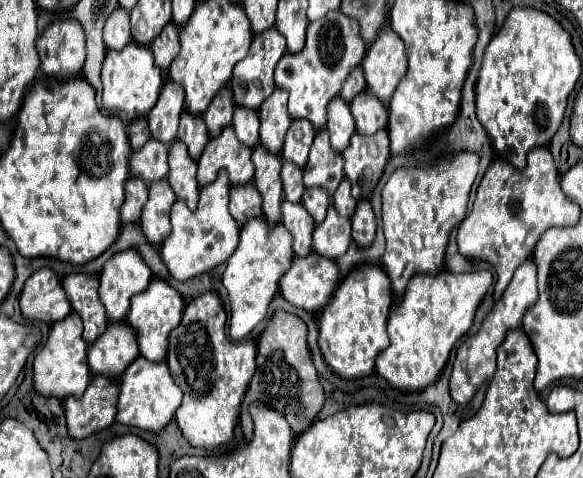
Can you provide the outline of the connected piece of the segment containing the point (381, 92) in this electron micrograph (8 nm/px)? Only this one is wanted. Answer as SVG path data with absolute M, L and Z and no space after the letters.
M383 27L379 37L367 49L361 61L367 91L373 93L379 101L389 103L399 81L407 73L407 55L403 41L391 27Z

